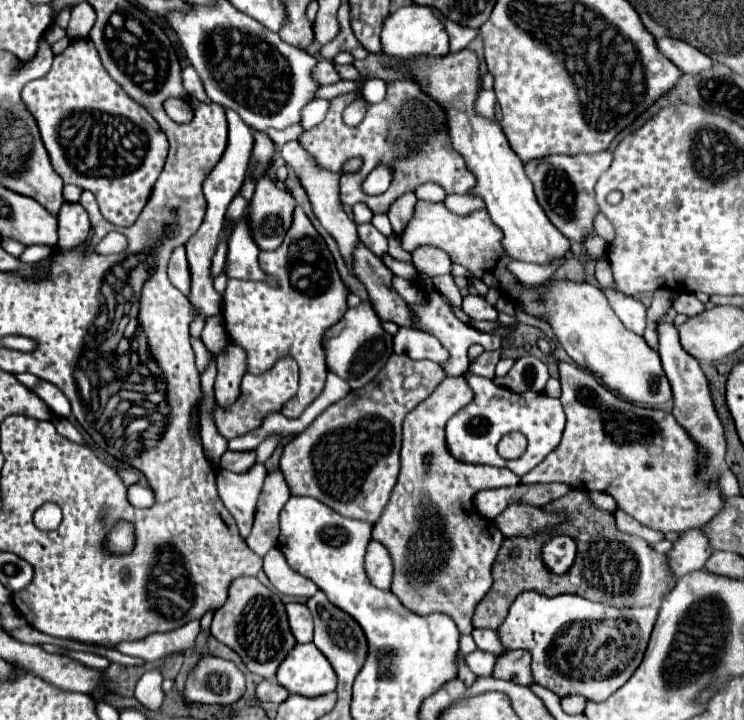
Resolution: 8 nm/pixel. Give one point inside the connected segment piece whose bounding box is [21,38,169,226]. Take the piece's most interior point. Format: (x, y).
(98, 138)

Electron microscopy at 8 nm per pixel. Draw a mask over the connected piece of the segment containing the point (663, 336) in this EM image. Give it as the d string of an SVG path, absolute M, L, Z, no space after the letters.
M659 322L657 330L659 330L659 356L663 362L663 370L669 378L671 390L673 390L673 416L691 434L691 438L705 450L707 460L703 466L703 474L713 480L725 466L725 436L723 436L723 426L713 408L707 378L703 370L699 368L699 362L683 350L675 326Z

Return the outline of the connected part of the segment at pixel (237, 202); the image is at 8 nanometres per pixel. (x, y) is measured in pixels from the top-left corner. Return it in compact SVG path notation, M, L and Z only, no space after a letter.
M237 194L235 198L230 203L228 210L226 212L226 221L229 223L235 223L236 220L240 219L247 208L247 201Z

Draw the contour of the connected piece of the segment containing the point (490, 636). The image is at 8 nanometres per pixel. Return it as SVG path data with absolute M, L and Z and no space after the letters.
M473 630L473 638L475 638L477 646L485 652L491 652L495 656L507 652L507 648L499 642L499 636L495 630Z

